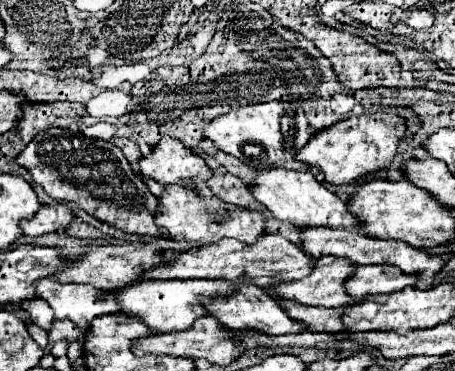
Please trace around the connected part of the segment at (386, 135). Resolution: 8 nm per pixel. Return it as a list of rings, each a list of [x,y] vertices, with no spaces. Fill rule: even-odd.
[[[374,113],[374,115],[348,117],[312,135],[310,141],[294,157],[324,173],[326,183],[332,185],[356,183],[362,175],[388,167],[392,163],[404,131],[406,131],[406,123],[402,117],[396,115]]]

